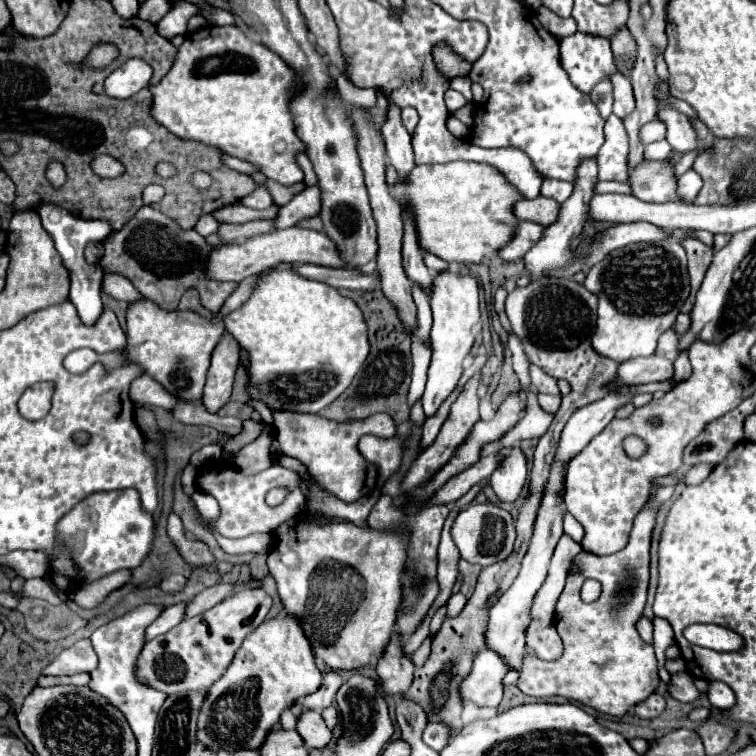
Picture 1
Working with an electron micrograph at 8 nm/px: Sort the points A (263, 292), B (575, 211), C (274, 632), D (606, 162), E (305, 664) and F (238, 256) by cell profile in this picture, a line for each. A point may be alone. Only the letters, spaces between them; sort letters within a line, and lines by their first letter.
A
B
C E
D
F

